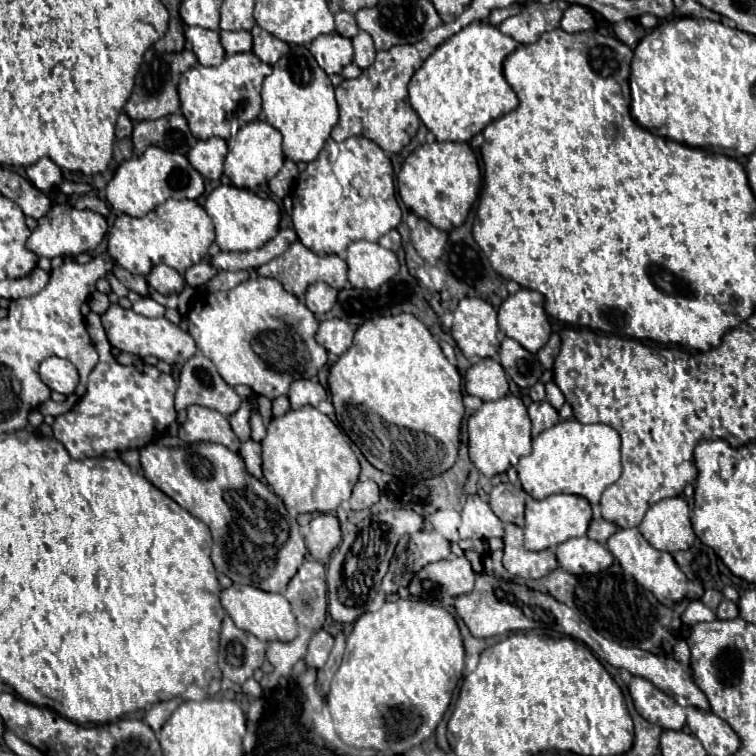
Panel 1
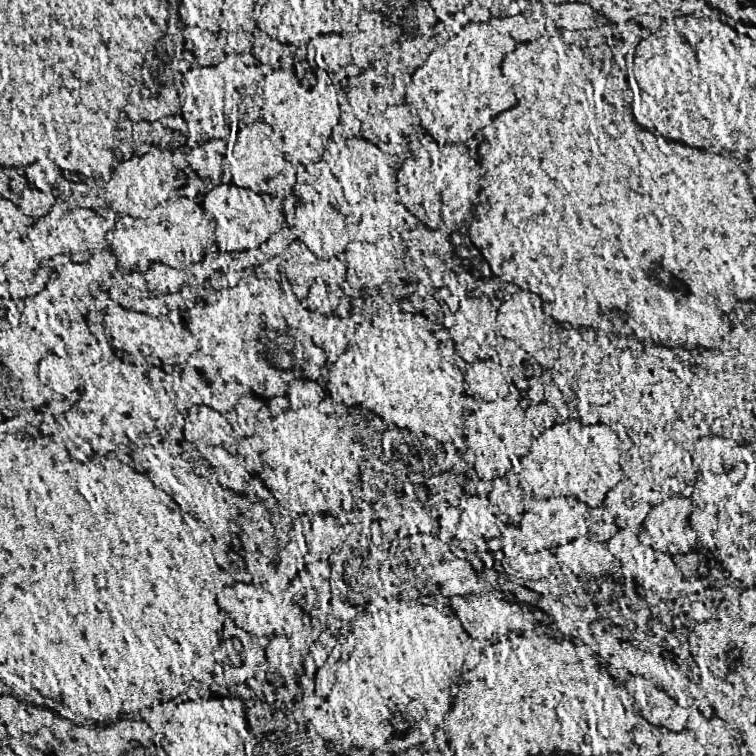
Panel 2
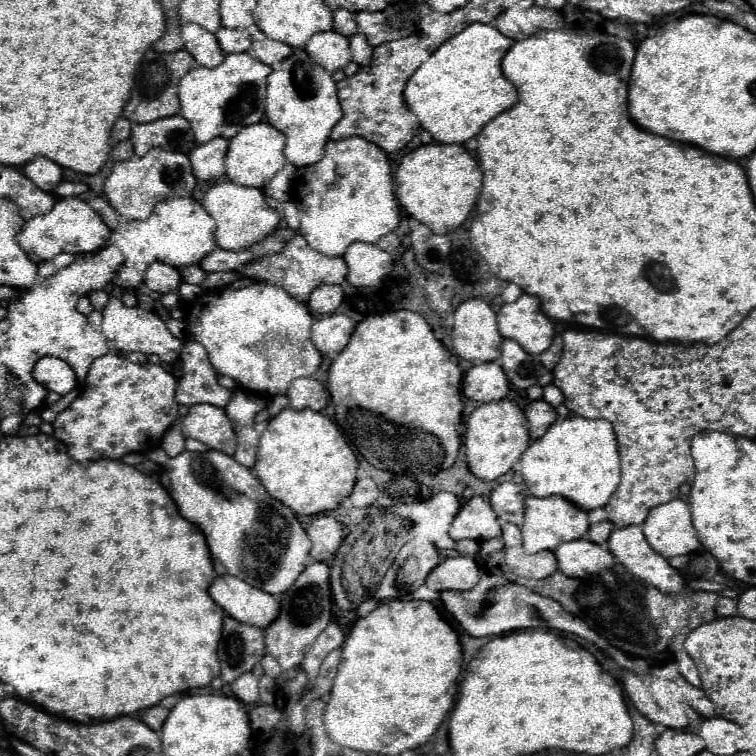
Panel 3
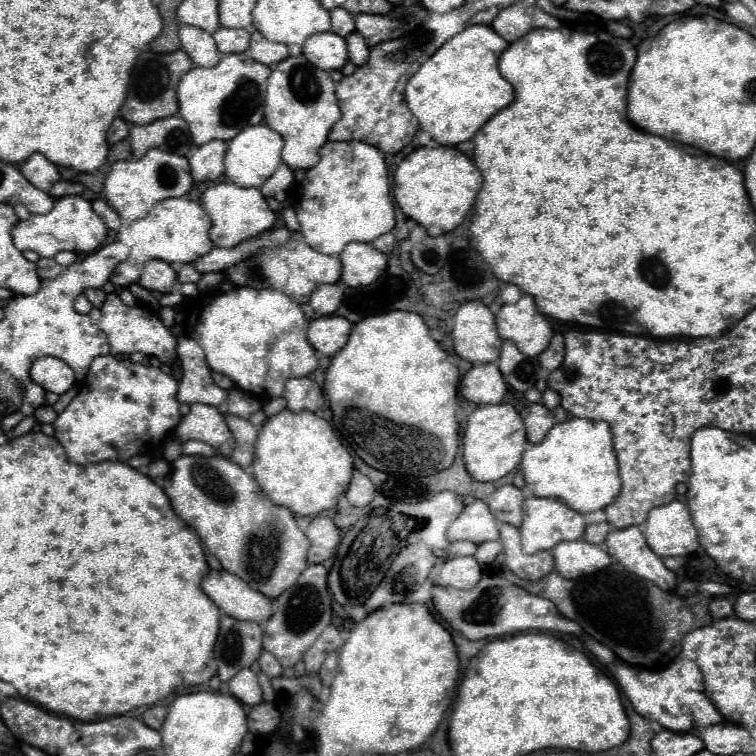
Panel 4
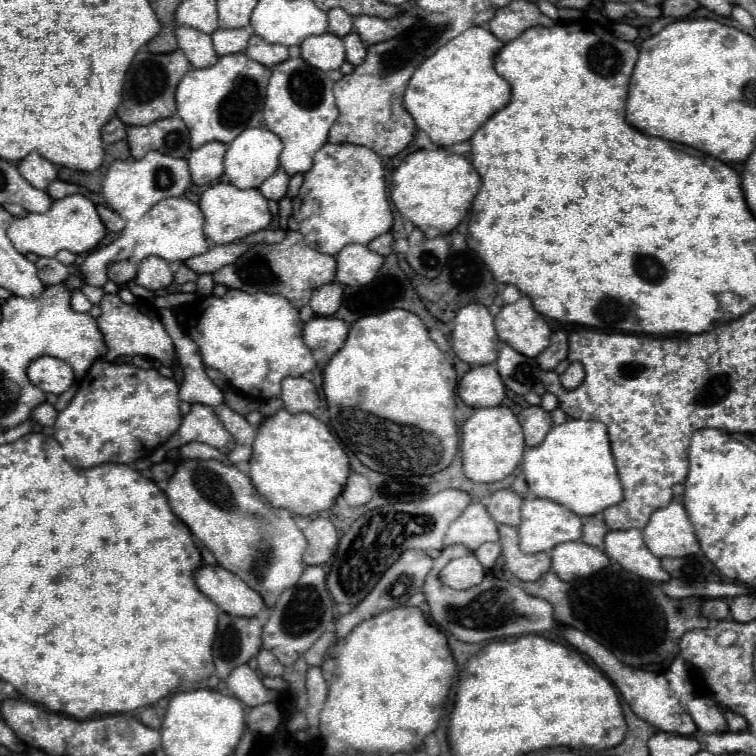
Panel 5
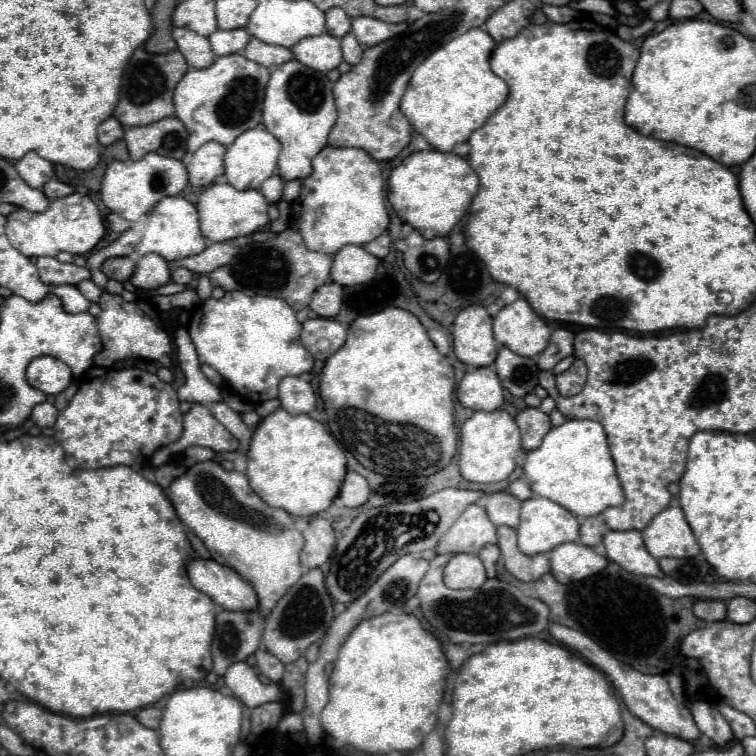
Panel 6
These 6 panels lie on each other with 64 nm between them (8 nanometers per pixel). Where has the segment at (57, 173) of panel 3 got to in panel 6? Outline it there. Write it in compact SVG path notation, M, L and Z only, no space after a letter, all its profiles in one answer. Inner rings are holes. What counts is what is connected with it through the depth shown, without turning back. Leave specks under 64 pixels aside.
M28 152L24 158L14 162L14 168L20 172L20 178L32 188L42 188L48 180L54 178L54 164L40 158L36 152Z

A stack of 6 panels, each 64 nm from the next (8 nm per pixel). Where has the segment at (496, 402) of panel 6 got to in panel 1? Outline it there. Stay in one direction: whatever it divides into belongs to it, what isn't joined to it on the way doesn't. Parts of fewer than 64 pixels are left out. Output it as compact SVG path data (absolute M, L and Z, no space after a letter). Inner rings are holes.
M482 358L478 364L470 366L464 376L466 392L472 396L486 400L498 400L508 394L508 380L504 368L492 360Z

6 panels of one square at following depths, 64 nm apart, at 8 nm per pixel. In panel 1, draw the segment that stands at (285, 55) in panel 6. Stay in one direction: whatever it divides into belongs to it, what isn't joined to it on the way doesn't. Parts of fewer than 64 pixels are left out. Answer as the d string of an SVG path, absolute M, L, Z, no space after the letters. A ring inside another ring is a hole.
M254 26L250 32L252 32L252 36L254 36L254 50L252 50L252 52L254 52L262 62L274 66L274 64L288 52L288 44L286 44L286 42L278 40L276 36L272 36L270 32L262 30L260 26Z

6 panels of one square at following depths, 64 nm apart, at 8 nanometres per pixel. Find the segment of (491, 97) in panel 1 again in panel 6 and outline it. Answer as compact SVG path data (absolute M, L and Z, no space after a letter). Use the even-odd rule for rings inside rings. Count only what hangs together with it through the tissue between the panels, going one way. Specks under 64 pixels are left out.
M472 28L432 52L412 74L402 96L400 110L412 122L432 148L450 152L456 144L466 142L508 98L508 84L490 68L490 54L496 40L482 28Z

